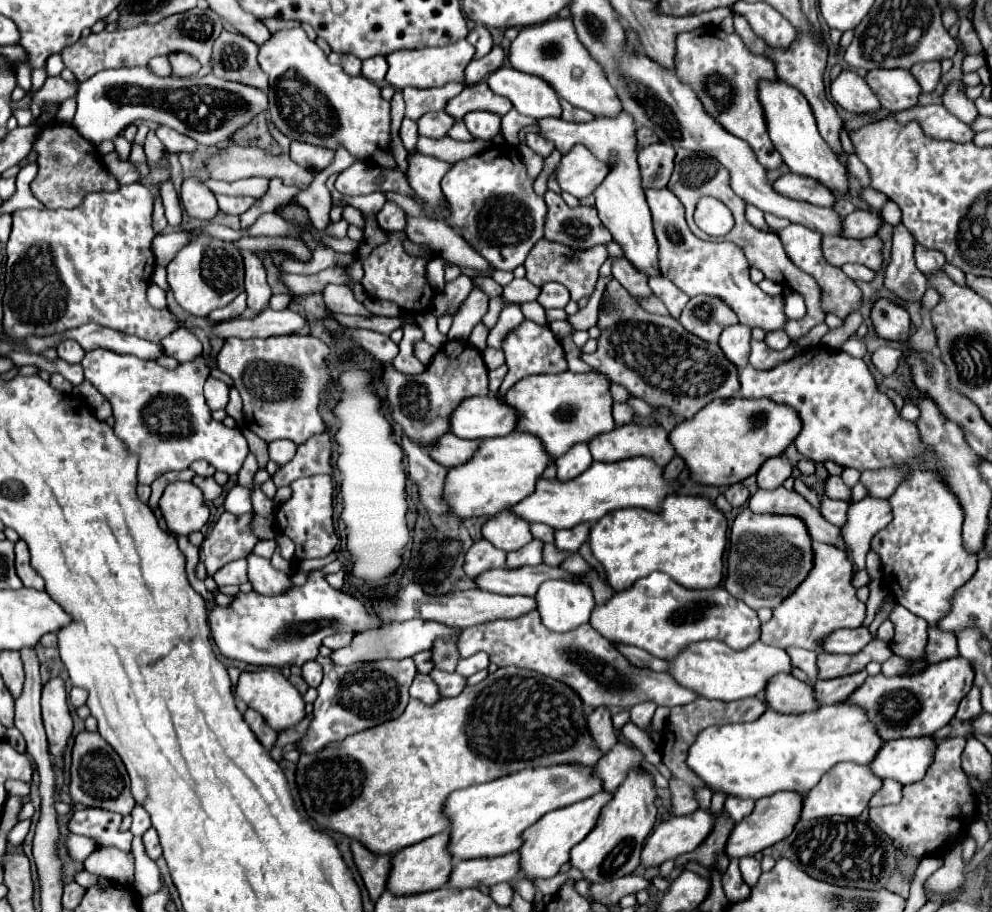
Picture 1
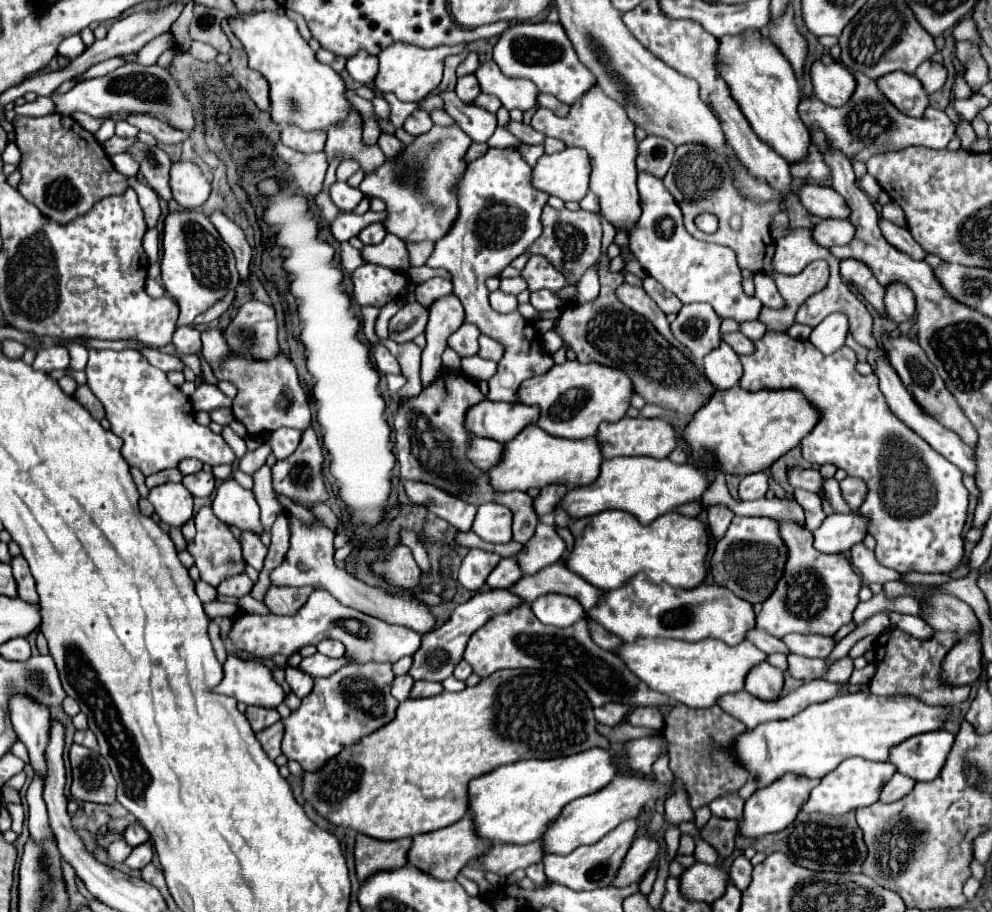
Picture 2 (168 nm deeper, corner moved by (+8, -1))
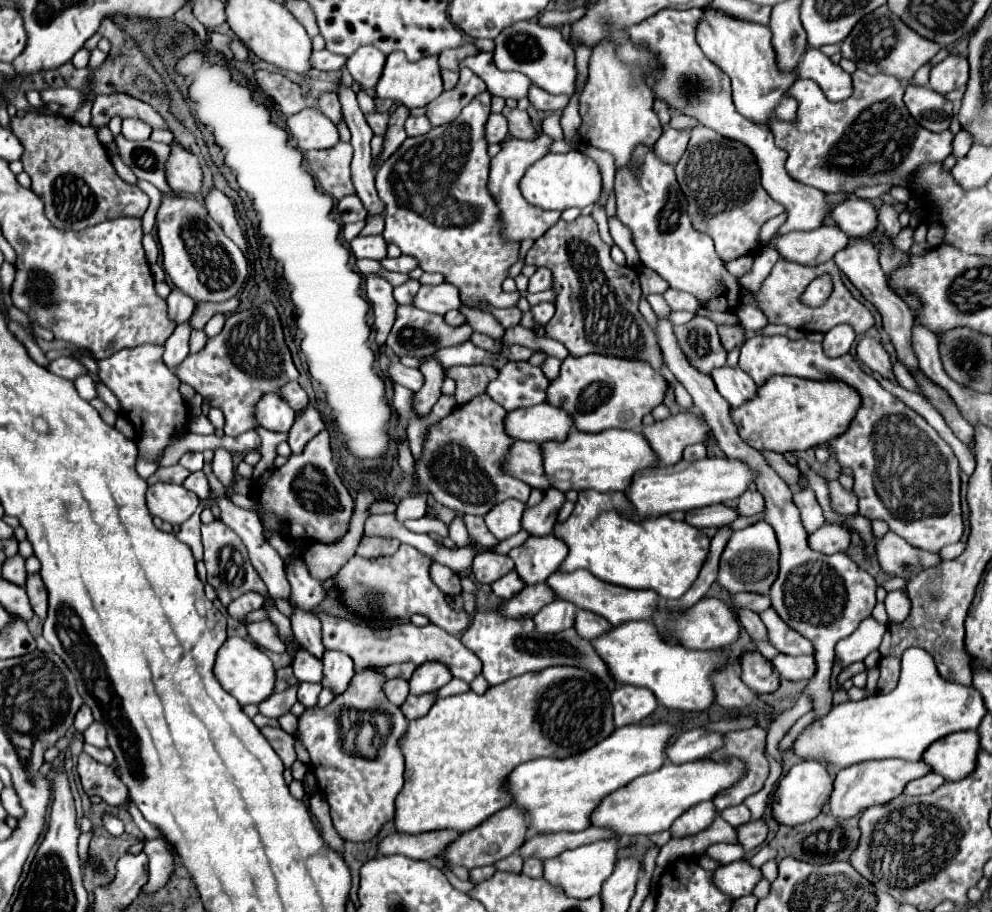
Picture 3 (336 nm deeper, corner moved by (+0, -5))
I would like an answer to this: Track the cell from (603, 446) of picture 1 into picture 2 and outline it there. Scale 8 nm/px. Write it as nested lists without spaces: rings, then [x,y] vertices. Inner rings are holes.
[[[623,416],[617,422],[603,422],[597,434],[599,442],[603,444],[603,456],[649,456],[649,458],[667,458],[673,448],[677,446],[677,432],[675,428],[659,418],[629,418]]]

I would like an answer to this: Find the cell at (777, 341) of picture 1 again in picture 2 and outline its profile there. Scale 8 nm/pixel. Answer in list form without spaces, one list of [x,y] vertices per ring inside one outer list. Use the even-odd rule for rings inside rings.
[[[749,320],[749,322],[739,324],[739,332],[743,332],[749,340],[759,340],[759,336],[763,336],[765,328],[767,326],[763,322],[759,322],[759,320]]]

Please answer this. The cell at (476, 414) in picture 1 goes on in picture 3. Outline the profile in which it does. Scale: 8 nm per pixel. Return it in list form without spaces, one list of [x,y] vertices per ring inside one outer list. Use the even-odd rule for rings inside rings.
[[[543,402],[531,408],[507,412],[503,426],[507,436],[515,440],[541,444],[547,440],[565,440],[571,430],[571,416],[561,408]]]

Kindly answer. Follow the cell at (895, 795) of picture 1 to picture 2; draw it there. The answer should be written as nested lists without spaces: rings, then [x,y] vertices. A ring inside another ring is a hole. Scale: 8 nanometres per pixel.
[[[895,774],[881,790],[881,802],[895,802],[899,798],[905,796],[905,792],[911,792],[911,788],[915,786],[915,780],[905,776],[905,774]]]

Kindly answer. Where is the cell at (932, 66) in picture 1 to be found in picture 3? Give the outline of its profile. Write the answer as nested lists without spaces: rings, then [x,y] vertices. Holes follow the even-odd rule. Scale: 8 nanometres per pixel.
[[[949,54],[943,62],[933,66],[929,86],[939,94],[947,94],[959,86],[965,86],[967,80],[969,80],[967,58],[963,58],[959,54],[957,56]]]

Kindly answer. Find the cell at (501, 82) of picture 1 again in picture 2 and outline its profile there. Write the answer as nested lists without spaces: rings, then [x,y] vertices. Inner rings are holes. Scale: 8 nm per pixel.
[[[487,60],[479,64],[475,72],[479,86],[485,94],[493,94],[501,100],[501,104],[507,110],[519,108],[519,110],[529,110],[537,104],[537,88],[531,80],[525,78],[509,78],[501,74],[497,64],[493,60]]]

